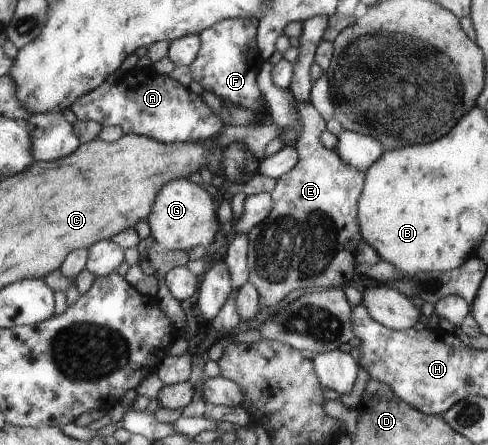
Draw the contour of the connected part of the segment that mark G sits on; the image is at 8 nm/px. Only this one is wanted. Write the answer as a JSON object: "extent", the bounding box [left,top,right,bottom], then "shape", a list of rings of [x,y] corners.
{"extent":[147,179,219,253],"shape":[[[173,179],[161,187],[157,199],[153,201],[152,215],[147,217],[151,236],[167,250],[181,250],[190,253],[195,247],[207,247],[213,241],[219,225],[215,217],[215,207],[211,195],[203,186],[187,179]]]}

